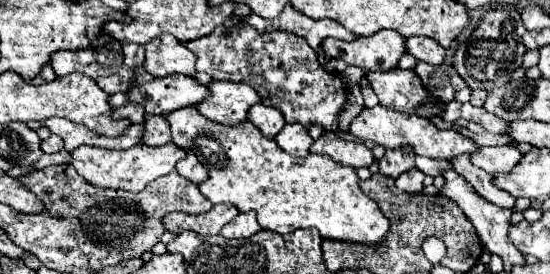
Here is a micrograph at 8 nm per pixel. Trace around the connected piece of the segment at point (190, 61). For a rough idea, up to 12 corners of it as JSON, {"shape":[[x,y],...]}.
{"shape":[[160,35],[146,47],[154,77],[196,75],[194,53]]}

